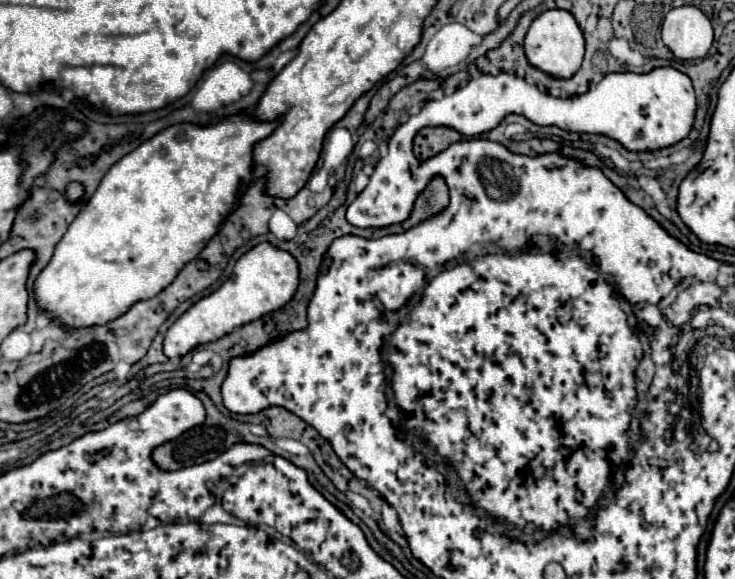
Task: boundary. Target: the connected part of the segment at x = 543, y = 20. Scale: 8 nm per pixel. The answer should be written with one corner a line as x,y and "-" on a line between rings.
546,11
540,17
536,17
526,33
524,39
524,51
526,59
532,67
540,69
542,73
556,77
556,79
570,79
582,65
584,57
584,37
580,27
576,25
576,19
570,13
564,11

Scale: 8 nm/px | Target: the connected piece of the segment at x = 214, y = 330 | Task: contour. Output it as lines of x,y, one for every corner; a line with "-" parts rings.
260,243
244,253
232,271
232,277
224,281
214,293
202,297
196,305
192,305
182,317
178,317
164,337
164,353
170,359
178,359
198,345
218,341
220,337
232,333
234,329
260,319
266,313
272,313
284,307
294,291
298,289
298,263
296,259
276,249
270,243

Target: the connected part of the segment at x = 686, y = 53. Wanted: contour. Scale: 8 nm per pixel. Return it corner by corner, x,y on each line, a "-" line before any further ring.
686,5
668,11
662,23
662,41
677,60
703,59
712,47
714,30
700,9

